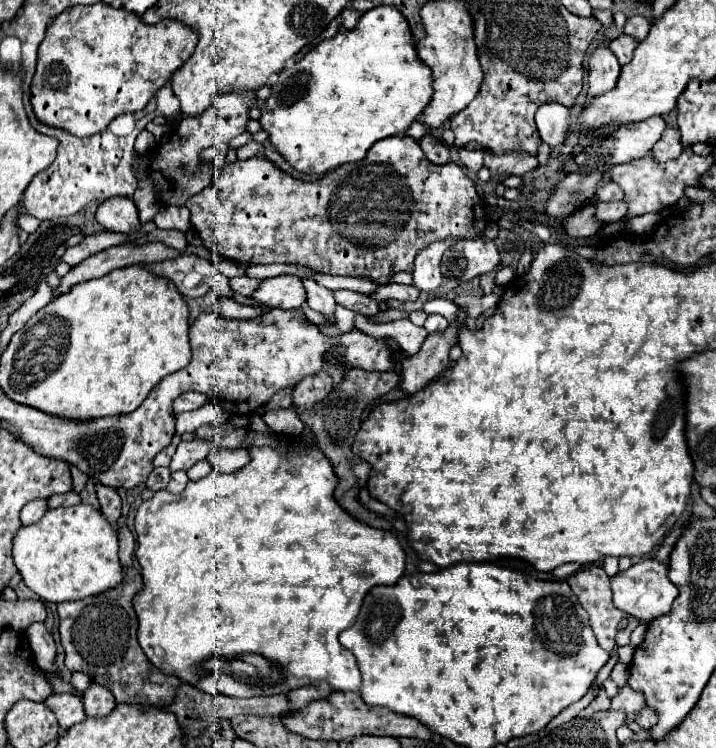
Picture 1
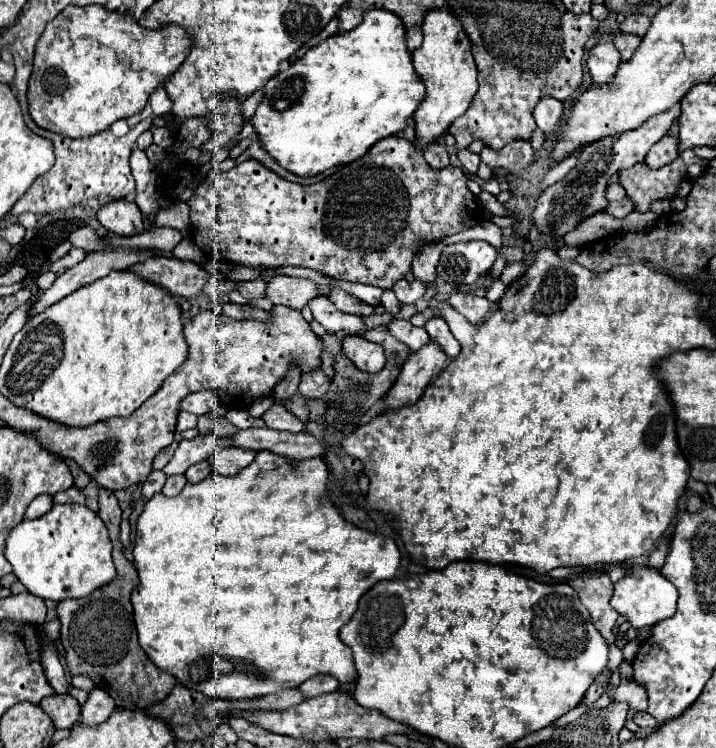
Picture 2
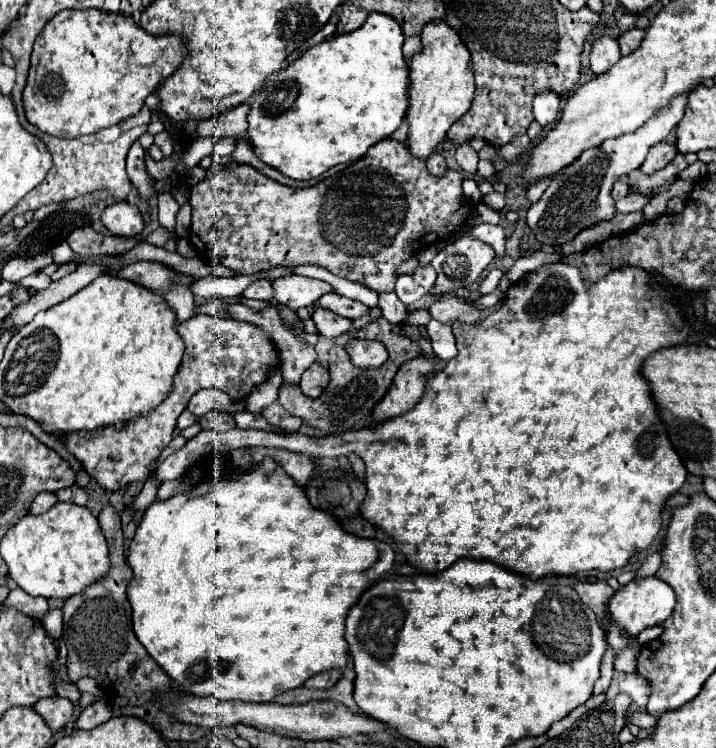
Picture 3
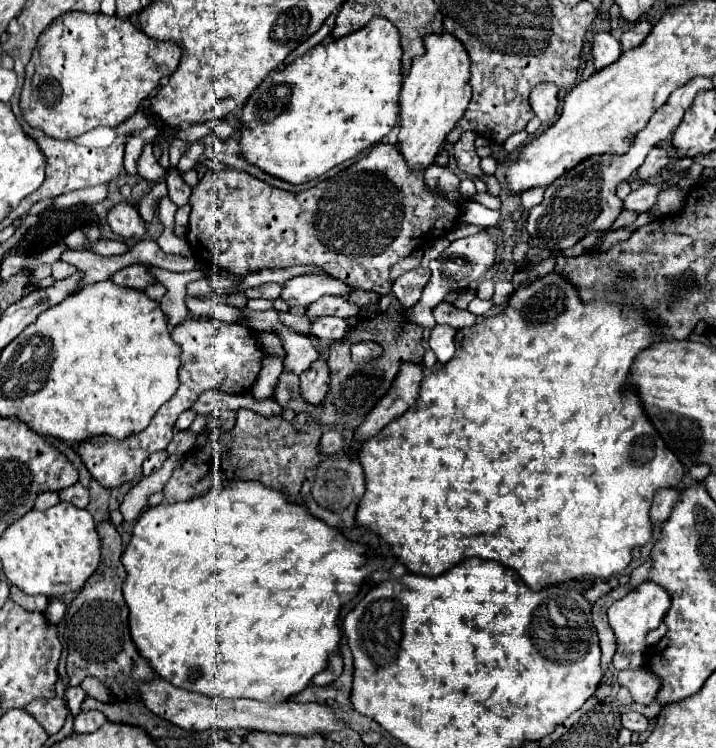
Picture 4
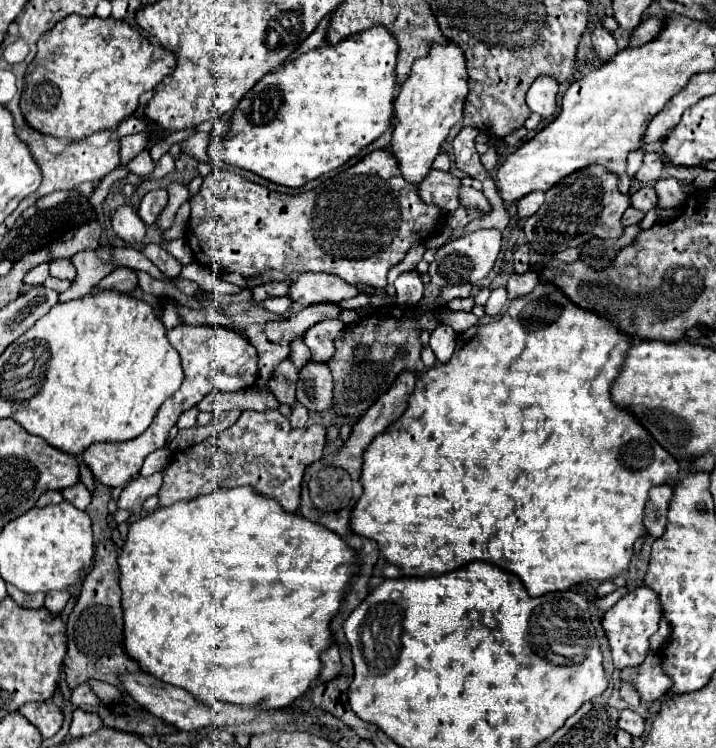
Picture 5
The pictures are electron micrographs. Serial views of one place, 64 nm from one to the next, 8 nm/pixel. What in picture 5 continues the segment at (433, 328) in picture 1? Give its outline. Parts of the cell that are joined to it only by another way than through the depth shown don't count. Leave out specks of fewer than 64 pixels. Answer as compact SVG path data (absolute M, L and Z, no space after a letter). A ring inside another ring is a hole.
M440 324L440 326L430 334L430 348L434 350L438 362L446 362L446 360L452 356L454 346L456 346L456 332L454 332L450 326Z

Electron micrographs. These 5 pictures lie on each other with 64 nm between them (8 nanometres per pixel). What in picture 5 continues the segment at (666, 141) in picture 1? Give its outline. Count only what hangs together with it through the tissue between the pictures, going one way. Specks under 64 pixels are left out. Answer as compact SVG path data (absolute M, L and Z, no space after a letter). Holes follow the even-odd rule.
M648 152L648 154L644 154L642 168L636 172L636 180L644 182L644 184L652 184L662 178L662 168L664 168L662 158L654 152Z

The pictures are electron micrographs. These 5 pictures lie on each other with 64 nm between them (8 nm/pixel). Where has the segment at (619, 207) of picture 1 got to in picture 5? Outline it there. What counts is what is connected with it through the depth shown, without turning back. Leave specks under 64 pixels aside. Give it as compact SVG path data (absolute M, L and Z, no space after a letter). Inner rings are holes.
M644 186L636 194L632 194L632 206L642 210L642 212L656 208L656 204L658 204L658 194L652 186Z

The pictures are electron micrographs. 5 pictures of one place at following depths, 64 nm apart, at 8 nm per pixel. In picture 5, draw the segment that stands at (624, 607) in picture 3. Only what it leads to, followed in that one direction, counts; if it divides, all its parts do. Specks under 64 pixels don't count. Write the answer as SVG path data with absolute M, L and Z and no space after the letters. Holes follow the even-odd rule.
M642 586L636 588L634 592L626 594L620 598L604 616L602 616L602 628L606 632L606 638L610 642L614 666L618 670L630 668L630 666L640 666L646 658L646 652L650 648L650 636L658 630L658 622L662 618L662 606L660 598L656 598L656 592Z

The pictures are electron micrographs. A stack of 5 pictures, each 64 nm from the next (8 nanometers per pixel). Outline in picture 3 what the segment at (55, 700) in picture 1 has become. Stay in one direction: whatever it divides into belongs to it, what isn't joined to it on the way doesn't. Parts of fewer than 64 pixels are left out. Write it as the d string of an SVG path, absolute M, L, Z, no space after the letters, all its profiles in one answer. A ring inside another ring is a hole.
M60 696L38 700L32 708L44 718L48 728L52 728L54 732L64 728L72 720L72 702Z

